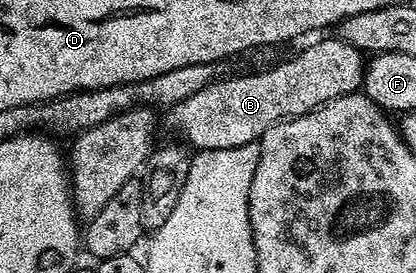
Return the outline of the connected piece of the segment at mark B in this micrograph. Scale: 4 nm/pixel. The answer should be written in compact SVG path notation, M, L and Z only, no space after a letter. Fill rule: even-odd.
M329 37L329 39L320 39L317 43L309 45L305 51L297 53L293 59L288 59L285 63L280 63L277 67L272 67L269 71L252 71L249 75L232 75L229 79L223 79L223 77L217 78L215 81L207 83L202 89L198 89L198 93L193 93L191 97L186 97L186 101L178 101L178 105L167 108L166 115L168 115L168 127L176 135L181 135L186 142L189 143L189 148L196 151L209 151L210 149L234 149L238 145L246 145L247 143L255 143L264 134L266 129L270 129L275 123L280 122L281 119L293 119L299 115L305 115L310 113L318 105L322 105L326 101L330 101L334 97L339 95L351 95L361 90L364 82L364 68L366 66L365 56L354 45L349 43L343 43L340 39L335 37Z

